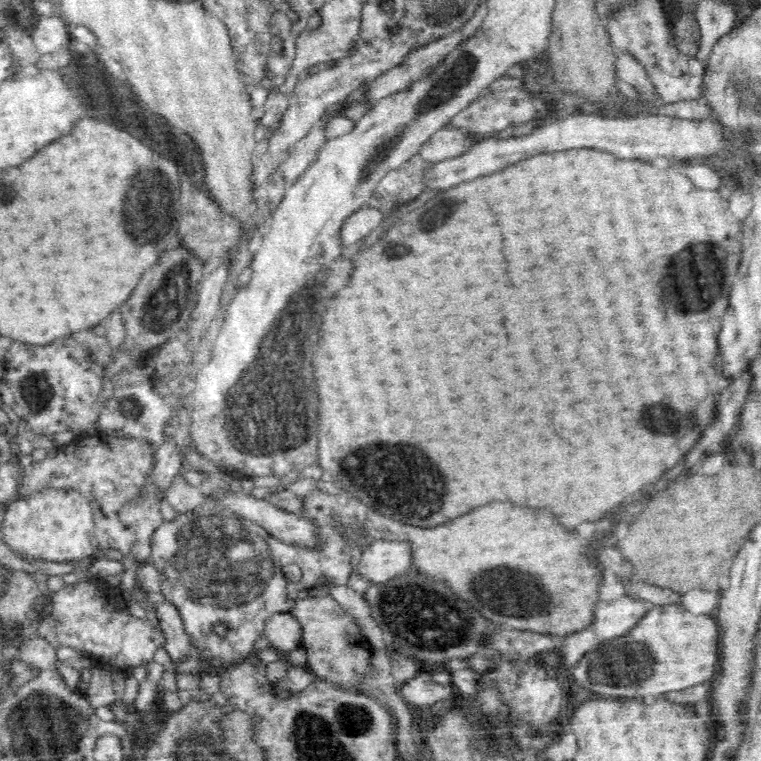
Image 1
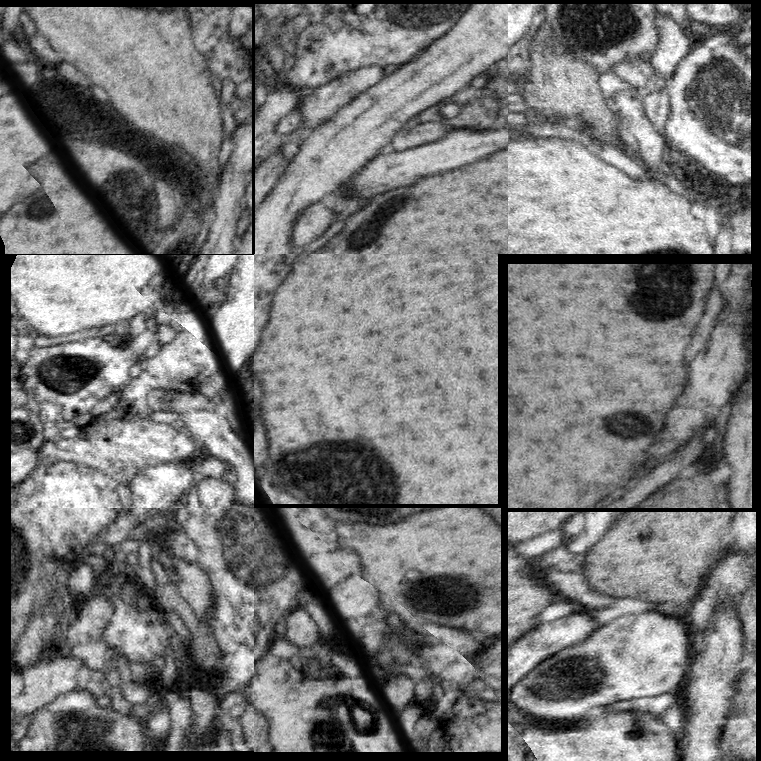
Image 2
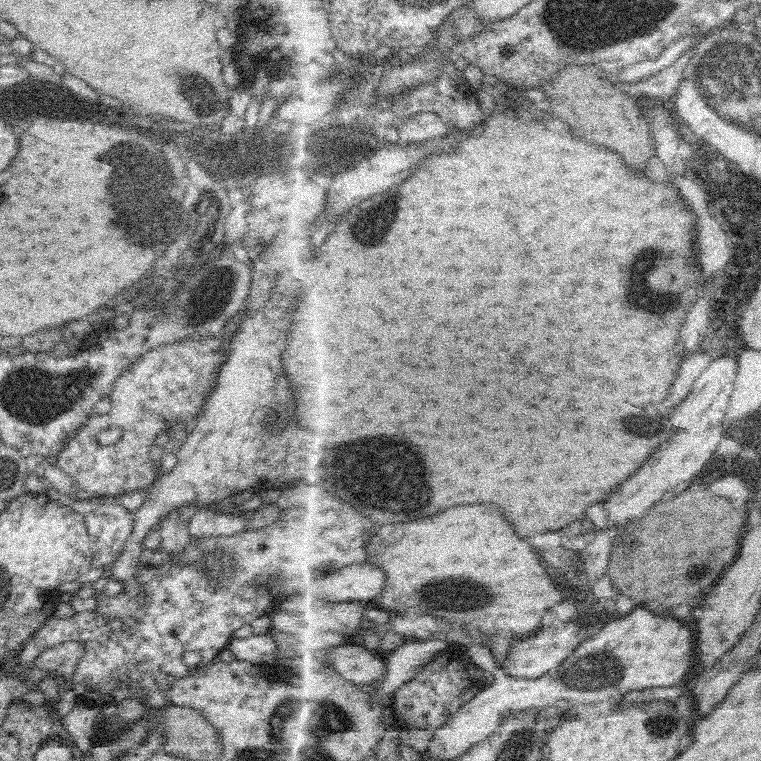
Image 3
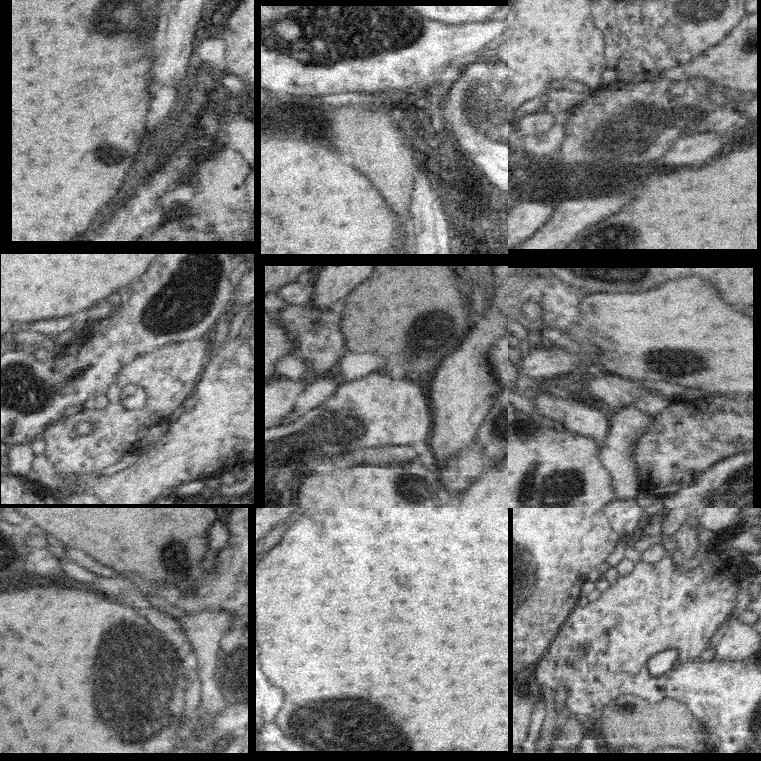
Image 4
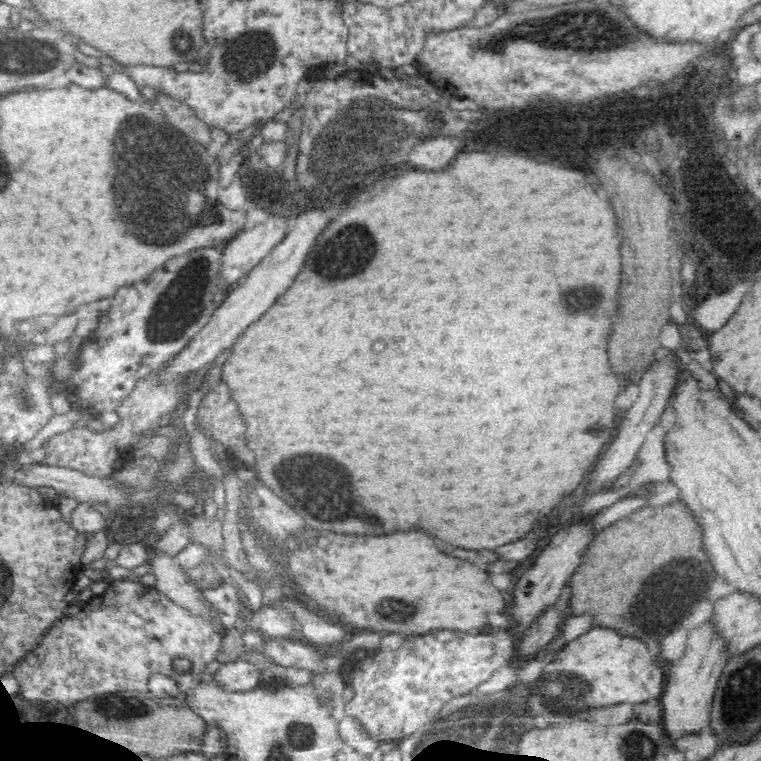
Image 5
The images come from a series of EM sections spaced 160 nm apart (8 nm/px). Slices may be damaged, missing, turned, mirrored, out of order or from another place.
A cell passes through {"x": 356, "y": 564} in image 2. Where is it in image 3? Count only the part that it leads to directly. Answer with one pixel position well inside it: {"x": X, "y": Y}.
{"x": 365, "y": 583}

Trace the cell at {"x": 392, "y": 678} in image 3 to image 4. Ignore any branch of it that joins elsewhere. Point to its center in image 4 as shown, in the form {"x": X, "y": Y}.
{"x": 629, "y": 424}

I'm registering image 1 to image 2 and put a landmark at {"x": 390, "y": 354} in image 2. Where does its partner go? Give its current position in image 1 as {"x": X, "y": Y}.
{"x": 422, "y": 371}

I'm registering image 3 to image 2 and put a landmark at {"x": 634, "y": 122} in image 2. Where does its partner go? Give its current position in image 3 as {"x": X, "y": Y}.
{"x": 651, "y": 104}

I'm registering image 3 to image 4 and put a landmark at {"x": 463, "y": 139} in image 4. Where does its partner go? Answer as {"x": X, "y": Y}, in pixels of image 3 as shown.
{"x": 705, "y": 123}

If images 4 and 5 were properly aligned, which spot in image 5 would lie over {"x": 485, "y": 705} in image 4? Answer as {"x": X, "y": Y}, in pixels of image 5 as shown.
{"x": 476, "y": 480}

